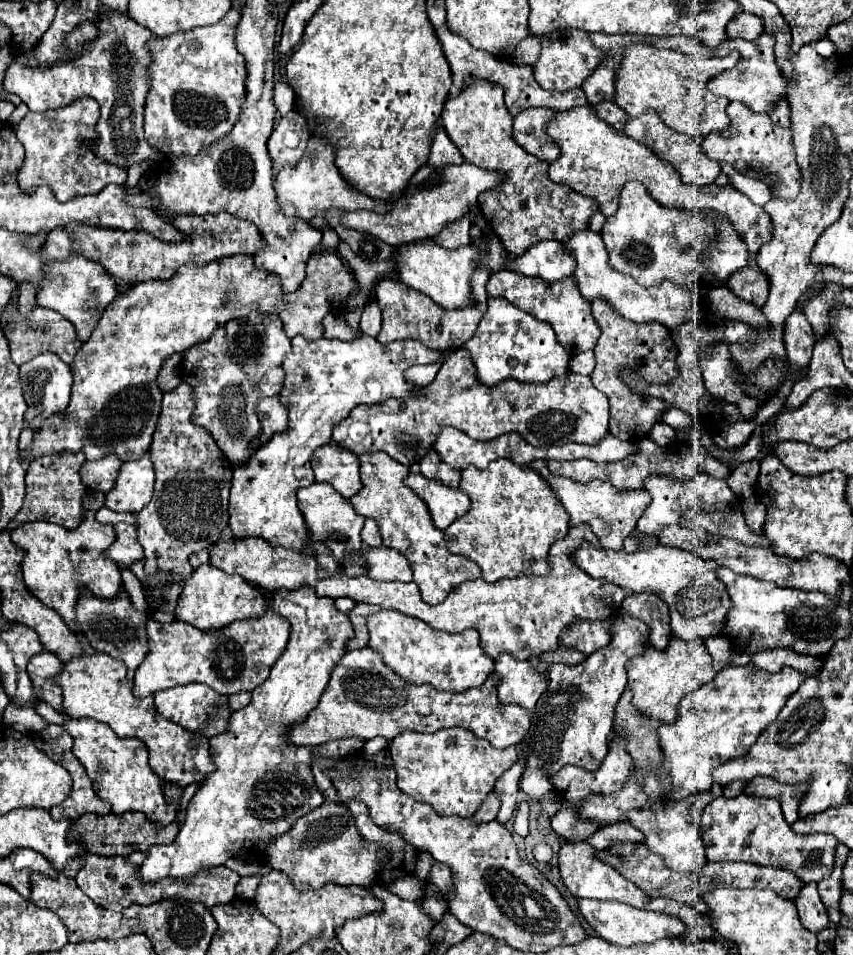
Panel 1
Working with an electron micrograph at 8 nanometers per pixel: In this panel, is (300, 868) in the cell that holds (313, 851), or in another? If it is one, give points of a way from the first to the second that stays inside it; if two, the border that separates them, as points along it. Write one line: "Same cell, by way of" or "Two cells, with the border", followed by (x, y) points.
Same cell, by way of (307, 859)

